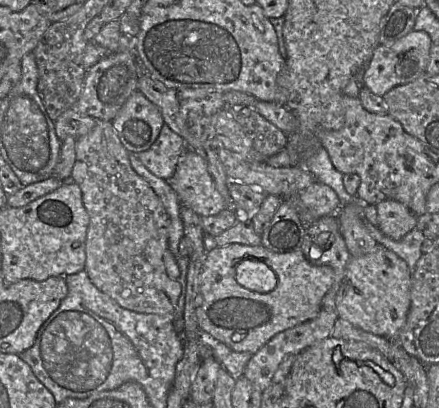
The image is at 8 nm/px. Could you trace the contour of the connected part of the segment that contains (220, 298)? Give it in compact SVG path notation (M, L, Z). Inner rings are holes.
M232 243L223 247L216 246L215 248L209 250L206 253L206 259L205 259L205 262L203 264L202 271L200 274L200 284L199 284L199 290L198 290L198 305L196 308L196 316L197 316L199 330L211 342L221 342L236 352L249 352L251 354L255 354L262 346L264 346L273 336L275 336L279 332L292 328L305 321L314 319L318 315L321 309L322 300L324 296L331 289L333 283L334 283L333 269L327 265L315 265L315 264L310 263L305 258L301 250L285 252L285 253L277 253L277 252L270 251L269 249L263 247L262 245L250 246L250 245L240 244L240 243ZM242 260L259 260L259 261L264 262L268 267L270 267L275 272L277 276L278 281L277 281L276 287L270 292L259 293L259 292L255 292L241 286L236 281L235 270L236 270L236 265Z

